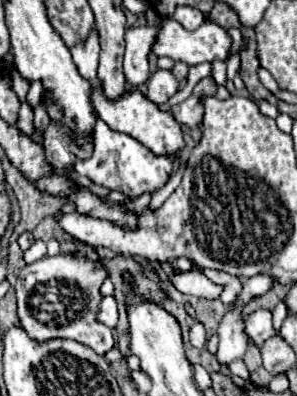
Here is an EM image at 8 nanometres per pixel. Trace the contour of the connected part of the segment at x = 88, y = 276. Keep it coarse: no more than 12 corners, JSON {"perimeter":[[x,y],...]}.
{"perimeter":[[43,257],[17,281],[17,315],[39,343],[75,339],[99,355],[105,267]]}

